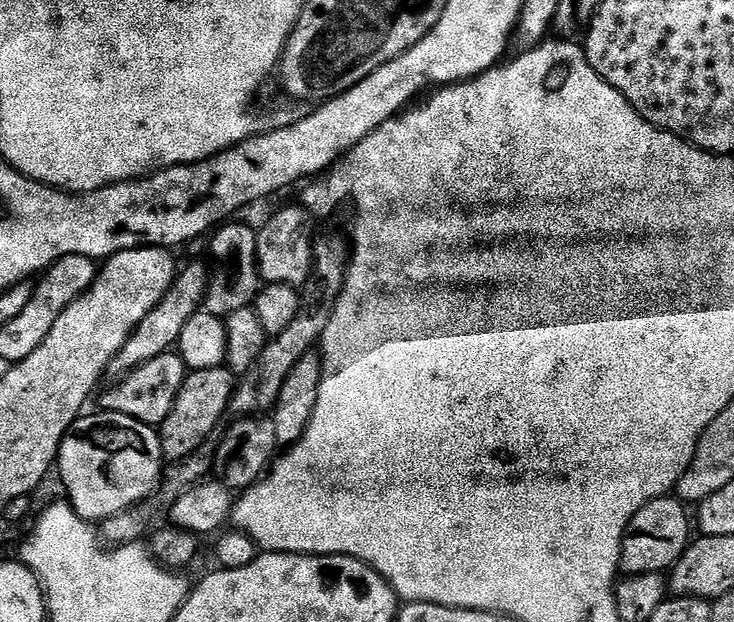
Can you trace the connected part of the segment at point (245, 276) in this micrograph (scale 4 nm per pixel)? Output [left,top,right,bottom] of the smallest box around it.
[202,222,262,318]

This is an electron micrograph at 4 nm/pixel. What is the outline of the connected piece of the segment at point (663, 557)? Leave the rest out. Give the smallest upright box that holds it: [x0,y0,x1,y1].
[620,495,690,576]

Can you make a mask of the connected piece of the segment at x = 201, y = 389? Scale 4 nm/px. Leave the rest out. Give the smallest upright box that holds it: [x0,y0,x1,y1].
[158,366,237,461]

